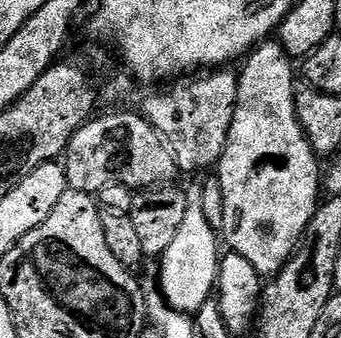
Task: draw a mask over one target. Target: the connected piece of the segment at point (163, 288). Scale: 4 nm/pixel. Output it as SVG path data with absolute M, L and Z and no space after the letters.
M201 189L188 192L190 210L183 216L183 225L179 225L179 234L175 237L175 241L171 241L171 245L159 259L161 263L159 290L162 297L169 306L188 316L200 311L202 305L214 298L217 274L221 268L222 252L217 251L219 235L204 216L203 195Z

